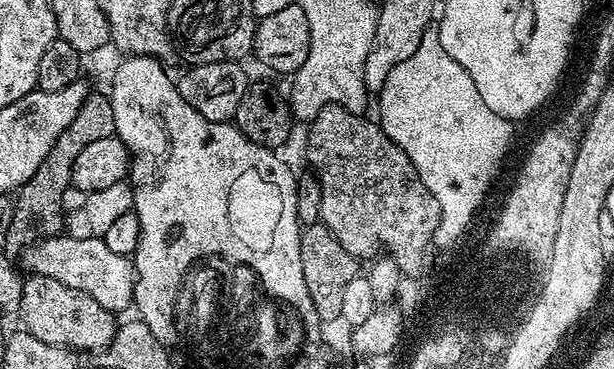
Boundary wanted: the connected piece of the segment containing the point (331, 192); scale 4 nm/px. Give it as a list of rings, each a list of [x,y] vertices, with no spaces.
[[[332,103],[323,109],[308,124],[309,163],[322,185],[322,213],[320,222],[325,224],[331,233],[359,261],[369,261],[385,246],[384,254],[399,265],[406,276],[417,277],[426,270],[430,232],[437,223],[437,204],[433,203],[431,193],[417,178],[415,165],[387,137],[380,122],[369,120],[365,115],[356,115],[339,105]]]

